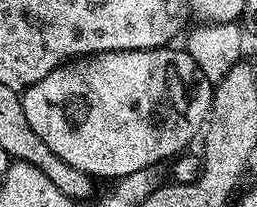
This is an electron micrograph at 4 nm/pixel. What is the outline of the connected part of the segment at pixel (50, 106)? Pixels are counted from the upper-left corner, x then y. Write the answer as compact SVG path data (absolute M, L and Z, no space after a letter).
M167 45L153 47L147 51L105 51L99 55L84 55L71 59L62 66L52 69L52 73L48 73L48 77L36 81L36 85L21 92L24 117L28 117L28 125L32 125L32 129L36 129L36 137L40 137L40 141L44 141L44 145L48 145L48 149L52 149L52 153L56 153L56 157L60 157L60 161L68 161L68 165L76 165L76 169L80 169L95 180L117 181L128 173L152 166L156 163L154 155L171 154L170 156L173 156L175 154L174 143L190 143L194 138L194 142L199 138L200 132L210 118L210 103L214 99L211 81L208 77L204 77L200 65L196 65L196 61L192 61L192 57L187 51L179 48L177 51L176 48L177 46Z

